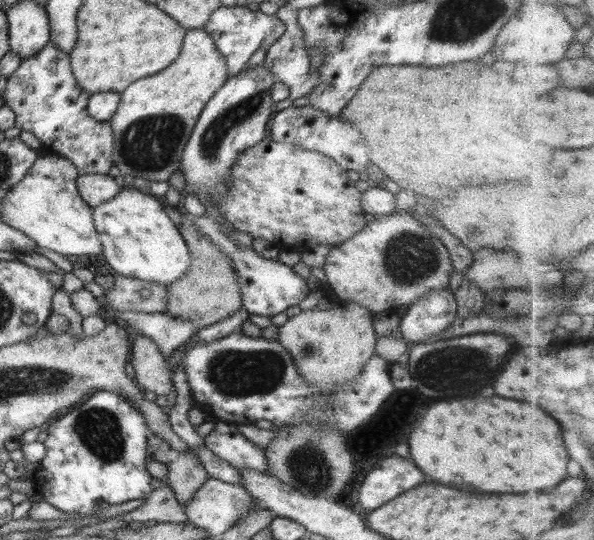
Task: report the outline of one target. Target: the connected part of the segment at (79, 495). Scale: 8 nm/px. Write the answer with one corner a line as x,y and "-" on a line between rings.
109,391
94,392
62,418
53,418
46,429
48,436
43,442
46,457
38,463
40,469
31,480
35,489
41,493
42,499
57,509
84,516
93,516
95,513
99,515
102,503
106,503
107,507
133,499
146,499
153,491
150,484
153,477
147,471
145,464
150,459
147,455
149,429
141,410
127,399

